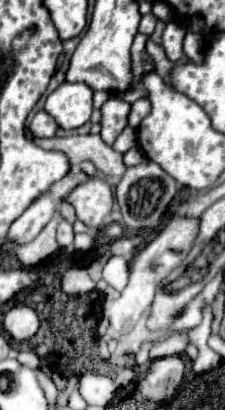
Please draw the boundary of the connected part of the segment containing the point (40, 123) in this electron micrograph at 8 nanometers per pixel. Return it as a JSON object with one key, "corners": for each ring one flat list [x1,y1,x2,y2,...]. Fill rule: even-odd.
{"corners":[[40,110,40,112,32,118,32,122,30,122,28,128,30,128,32,136,36,136,36,138,52,138,52,136,56,134,56,130,58,130,54,118,48,116,44,110]]}

